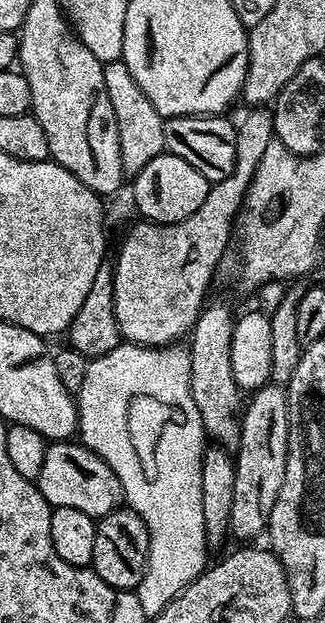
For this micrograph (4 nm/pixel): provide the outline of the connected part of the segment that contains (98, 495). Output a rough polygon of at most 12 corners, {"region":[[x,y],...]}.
{"region":[[80,442],[43,454],[52,509],[100,518],[123,504],[115,470]]}

